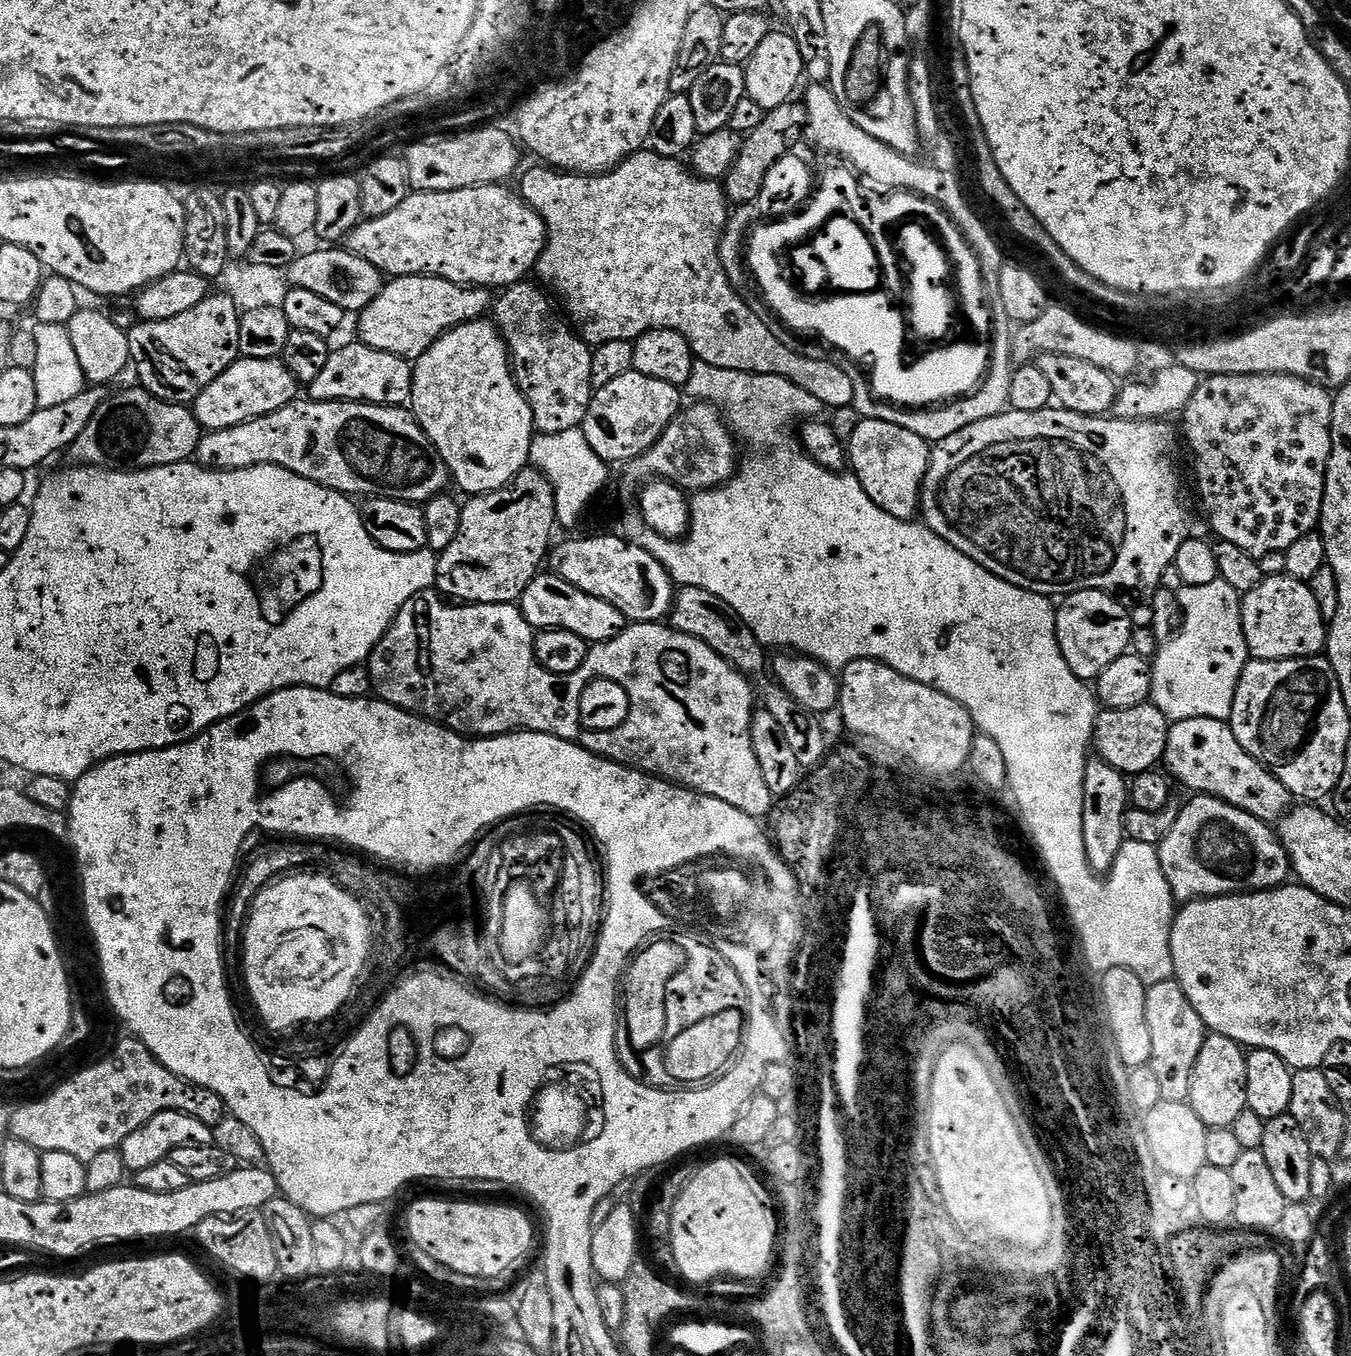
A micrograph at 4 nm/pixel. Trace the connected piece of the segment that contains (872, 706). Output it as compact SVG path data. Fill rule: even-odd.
M852 660L838 676L840 698L838 713L844 724L852 732L865 736L868 740L877 740L888 748L893 748L900 756L905 756L912 764L917 764L924 772L937 772L944 776L947 772L956 772L967 765L972 740L978 731L972 722L972 715L954 698L926 686L922 682L914 682L898 670L886 666L877 660Z

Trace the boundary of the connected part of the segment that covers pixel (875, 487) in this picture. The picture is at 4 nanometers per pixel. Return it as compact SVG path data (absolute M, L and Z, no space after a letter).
M861 419L858 430L846 442L846 460L851 475L862 482L862 490L886 514L899 520L915 521L920 512L920 485L932 456L929 441L915 427L894 426L885 420Z

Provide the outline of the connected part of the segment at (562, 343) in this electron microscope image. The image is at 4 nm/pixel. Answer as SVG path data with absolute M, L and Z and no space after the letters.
M528 283L514 284L499 293L500 301L494 304L494 320L508 347L516 384L532 411L535 431L557 434L584 423L594 395L593 349L580 339L575 327L559 311L552 309L553 301L535 283Z

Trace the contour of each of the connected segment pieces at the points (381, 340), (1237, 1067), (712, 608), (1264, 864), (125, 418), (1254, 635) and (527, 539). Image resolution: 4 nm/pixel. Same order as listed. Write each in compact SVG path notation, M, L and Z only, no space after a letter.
M398 276L389 279L384 285L384 289L358 314L360 320L359 343L370 346L374 350L386 350L395 356L402 356L409 362L415 360L434 342L449 332L451 328L456 328L460 324L465 324L468 320L478 320L489 311L490 300L488 304L489 289L477 288L475 286L465 286L455 284L449 280L443 280L440 276Z
M1205 1035L1198 1062L1194 1062L1194 1074L1190 1074L1190 1094L1186 1102L1207 1128L1231 1128L1234 1118L1238 1118L1248 1106L1246 1052L1241 1044L1225 1036Z
M681 587L672 602L670 624L679 632L706 642L706 646L710 646L710 650L714 650L726 663L731 664L737 673L760 672L764 668L765 645L754 638L752 631L742 623L738 614L734 614L734 610L730 610L730 606L726 606L726 602L722 602L722 598L714 598L714 594L706 590Z
M1196 794L1191 799L1181 807L1170 834L1158 845L1162 874L1166 874L1177 901L1267 892L1289 879L1288 851L1267 823L1212 796Z
M142 386L135 387L128 388L125 392L116 392L113 396L111 393L102 402L102 406L98 406L98 410L94 410L94 418L90 418L90 422L86 422L86 430L82 430L82 434L78 434L78 438L72 443L70 449L70 455L76 459L77 465L113 472L135 472L142 468L183 464L195 457L196 447L202 435L195 411L189 405L175 404L158 398Z
M1269 575L1254 590L1243 593L1240 601L1242 630L1248 655L1253 660L1293 660L1318 656L1328 643L1328 624L1311 587L1293 576Z
M529 466L523 472L514 477L512 483L502 490L494 490L487 492L481 496L473 496L463 501L460 510L460 525L458 526L458 538L454 538L454 542L450 542L450 546L446 546L444 552L439 553L436 561L436 583L435 587L439 589L445 597L451 598L456 602L467 602L469 604L510 604L519 601L521 594L526 590L528 583L535 578L541 571L540 563L545 563L546 557L550 552L552 540L552 527L557 527L556 506L555 506L555 490L551 482L540 471Z

